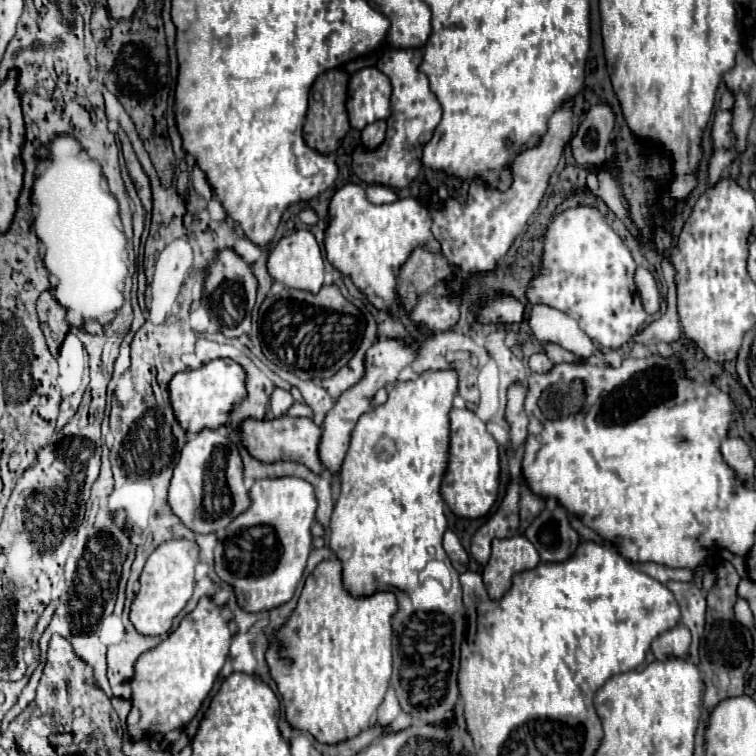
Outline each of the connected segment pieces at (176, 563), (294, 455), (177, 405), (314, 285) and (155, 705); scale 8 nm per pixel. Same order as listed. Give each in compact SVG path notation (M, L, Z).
M168 540L146 560L140 574L140 590L130 606L130 622L138 634L162 636L170 630L174 616L186 606L194 590L194 568L198 564L198 544L190 540Z
M282 414L280 418L264 418L256 422L256 418L248 418L248 422L240 422L238 436L244 448L252 458L260 462L278 462L280 458L292 458L292 462L300 462L308 466L314 474L322 474L324 466L318 458L318 442L322 430L310 418L292 418Z
M230 358L212 360L196 370L184 370L180 374L174 374L168 382L168 392L176 420L180 420L180 426L184 426L186 432L200 432L202 428L224 426L228 412L246 396L244 380L246 376L242 366L238 366Z
M296 230L294 234L280 238L278 244L268 254L266 268L272 280L284 284L286 288L296 288L296 290L306 290L310 294L318 294L318 290L324 284L324 258L310 230Z
M202 598L166 640L136 660L134 678L130 682L132 708L126 720L130 740L136 742L146 736L164 736L194 718L202 700L212 690L214 678L222 670L232 642L232 632L220 612L222 608L210 598Z

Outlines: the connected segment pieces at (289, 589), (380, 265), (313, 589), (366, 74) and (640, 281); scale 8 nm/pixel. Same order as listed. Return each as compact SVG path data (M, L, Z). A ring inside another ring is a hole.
M292 476L256 480L248 494L252 506L228 524L226 536L214 548L214 570L220 580L234 588L242 610L262 612L282 606L296 592L312 548L310 526L314 522L316 496L306 480Z
M358 184L342 186L330 200L324 232L324 250L328 262L350 276L354 286L374 304L378 310L390 312L396 298L396 274L400 266L408 260L414 248L424 246L424 250L440 250L436 238L432 238L432 220L428 218L428 208L416 198L404 198L392 204L372 204L366 192Z
M326 560L320 562L314 572L306 578L302 594L298 598L296 610L290 614L288 622L276 630L274 634L268 636L268 650L266 650L266 664L268 664L268 672L270 678L276 682L278 692L282 694L282 702L286 706L286 722L302 732L310 732L320 744L336 744L336 742L344 742L344 738L354 738L356 734L360 734L360 730L366 730L370 726L370 718L376 712L376 708L380 706L380 702L384 700L384 694L388 690L388 682L390 682L390 674L392 674L392 626L390 626L390 618L396 612L396 596L392 592L376 592L374 596L368 598L354 598L350 596L344 586L342 586L342 564L340 560Z
M374 66L362 68L350 76L348 82L348 116L356 130L376 120L386 120L390 116L390 82L388 76Z
M638 268L636 270L636 286L640 290L642 304L644 304L646 312L648 314L658 312L660 310L660 292L658 292L658 286L656 286L652 272L646 268Z

